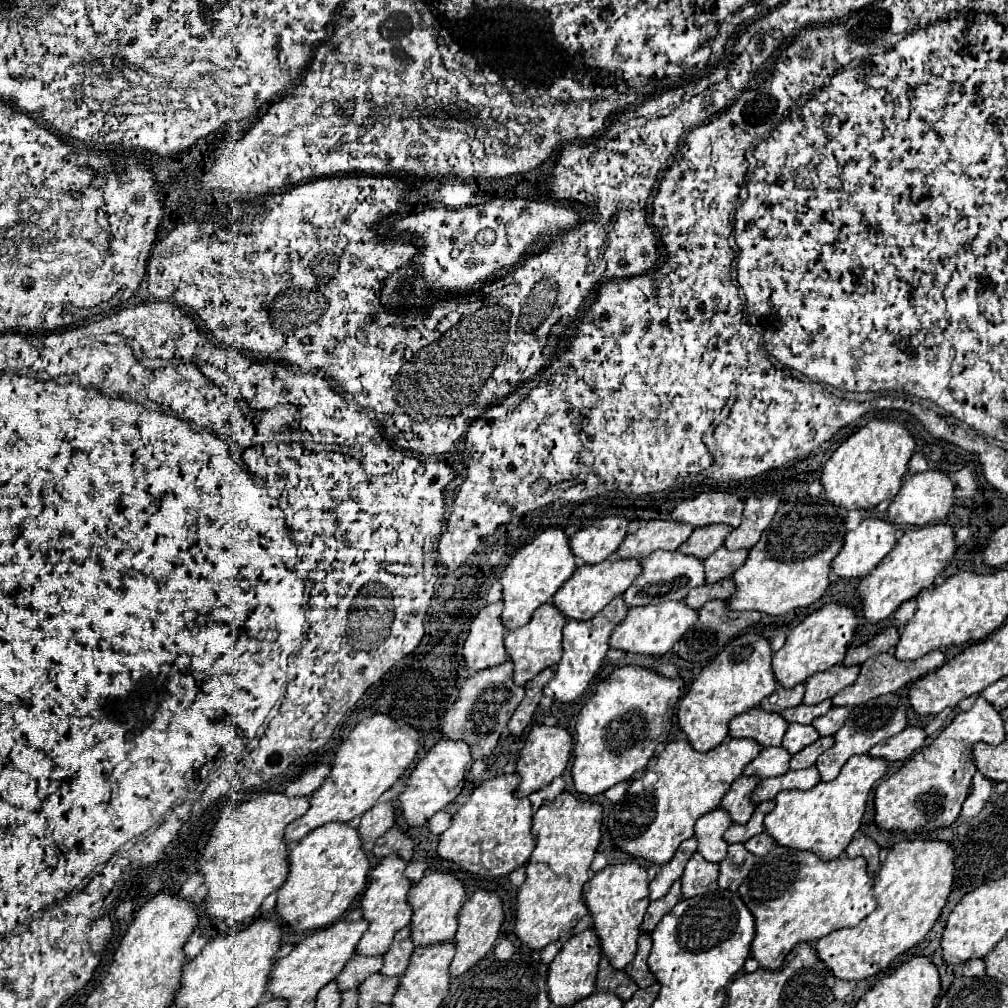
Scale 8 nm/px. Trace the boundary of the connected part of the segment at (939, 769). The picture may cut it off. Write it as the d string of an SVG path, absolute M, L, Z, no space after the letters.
M979 696L969 712L959 712L937 738L915 752L901 770L877 786L873 798L877 828L905 834L931 834L939 828L951 826L957 820L965 798L969 796L971 778L977 772L971 746L975 742L1001 744L1005 734L1005 724L999 712Z

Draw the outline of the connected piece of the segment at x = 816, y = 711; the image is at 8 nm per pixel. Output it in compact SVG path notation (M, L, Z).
M825 700L821 704L815 706L795 706L795 708L787 708L781 712L781 716L791 724L791 722L799 722L799 724L811 724L817 716L823 716L825 712L829 712L831 708L831 700Z

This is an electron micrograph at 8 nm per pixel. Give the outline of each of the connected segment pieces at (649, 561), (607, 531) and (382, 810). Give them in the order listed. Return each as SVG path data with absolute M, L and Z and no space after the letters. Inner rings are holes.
M657 550L651 556L641 560L641 574L635 578L631 588L623 592L623 600L627 608L635 606L647 606L647 604L661 604L667 600L683 600L691 588L703 586L705 584L705 572L703 572L703 562L695 556L685 556L681 552L665 552Z
M609 516L597 520L593 526L581 528L577 534L569 538L571 552L583 564L599 564L607 560L623 542L627 534L629 520Z
M377 802L367 814L361 816L361 822L357 828L359 838L363 842L377 840L395 824L395 816L397 816L397 812L391 802Z

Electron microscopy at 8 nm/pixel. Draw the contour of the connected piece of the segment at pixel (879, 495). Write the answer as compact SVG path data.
M871 420L849 436L821 470L825 498L845 510L869 510L883 500L893 500L907 472L907 462L915 452L915 440L903 424L891 420Z

